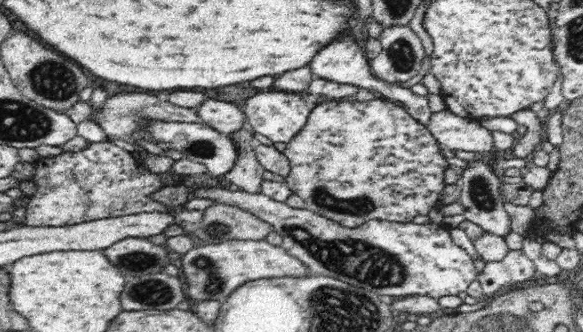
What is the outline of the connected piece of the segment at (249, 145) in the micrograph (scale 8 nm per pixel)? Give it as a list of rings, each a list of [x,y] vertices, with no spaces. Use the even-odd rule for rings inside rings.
[[[247,126],[231,134],[239,151],[238,159],[233,168],[226,172],[223,178],[229,180],[232,185],[239,187],[241,192],[248,194],[261,193],[264,168],[255,156],[255,141],[252,130]]]

